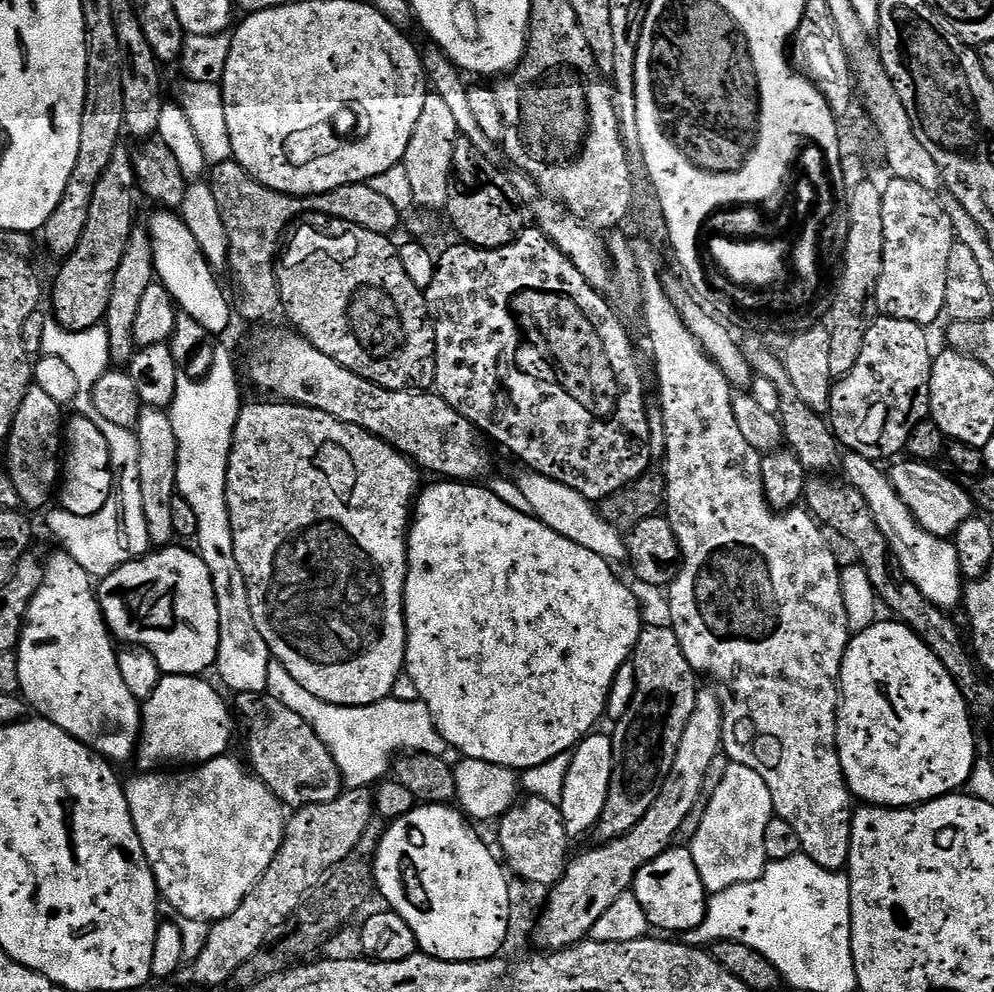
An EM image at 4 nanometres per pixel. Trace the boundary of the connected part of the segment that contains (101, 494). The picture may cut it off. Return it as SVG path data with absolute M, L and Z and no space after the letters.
M76 414L67 421L62 433L62 444L66 451L62 456L62 475L58 485L58 504L72 516L93 516L106 506L112 493L114 473L110 462L110 448L102 430L95 420Z

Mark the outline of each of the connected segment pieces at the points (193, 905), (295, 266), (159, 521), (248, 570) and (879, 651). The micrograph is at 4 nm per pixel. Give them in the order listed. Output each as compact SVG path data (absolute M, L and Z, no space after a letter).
M218 756L191 770L136 774L140 776L127 781L124 789L134 830L138 830L142 850L156 879L157 893L163 903L165 900L177 912L177 917L185 920L215 922L234 914L253 886L264 877L284 841L285 805L243 763L240 765L230 757Z
M316 216L313 224L304 224L296 233L291 233L292 241L287 241L286 251L278 264L278 279L280 282L280 306L283 315L292 319L291 327L304 339L309 340L314 347L322 350L326 358L334 358L346 370L358 374L372 384L382 386L391 392L414 392L428 390L436 383L436 329L433 317L428 310L425 293L414 282L410 282L406 270L402 270L400 253L397 245L382 234L374 234L374 230L366 230L362 226L354 226L345 220L333 220L330 216Z
M141 407L134 431L138 442L138 486L142 486L142 514L146 514L148 543L152 546L168 546L177 539L174 498L178 495L176 479L179 454L174 426L165 409Z
M291 402L268 403L272 404L245 403L241 407L240 417L237 419L236 429L233 432L232 452L229 454L228 473L225 480L225 498L228 503L230 526L233 532L234 557L238 560L242 575L246 580L246 590L249 591L250 598L250 614L254 614L254 626L258 626L258 634L262 634L271 659L280 662L289 671L290 677L294 678L303 689L310 691L315 697L322 699L323 702L333 704L334 706L370 706L372 703L391 697L394 682L405 671L404 655L406 654L406 642L408 639L406 638L406 622L404 621L404 583L408 573L408 530L414 515L414 501L418 495L418 489L421 487L421 473L416 465L408 457L403 456L396 448L390 447L385 440L379 440L376 436L371 436L369 432L362 430L358 426L342 422L322 410L304 408L300 404Z
M899 622L891 623L874 623L866 631L855 633L849 639L840 671L840 705L836 711L836 749L844 771L844 780L848 783L848 791L857 801L877 808L915 808L927 804L930 800L959 793L967 785L978 759L976 736L972 733L972 720L968 717L970 705L960 693L960 688L946 670L946 666L938 662L935 654L920 641L911 628Z

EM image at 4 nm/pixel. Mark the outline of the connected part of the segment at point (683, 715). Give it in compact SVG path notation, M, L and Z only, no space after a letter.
M660 624L641 627L640 637L636 643L636 651L632 653L630 661L636 667L636 693L632 704L622 714L620 720L615 721L612 737L612 777L610 790L606 794L606 806L598 818L594 829L597 841L607 842L622 838L627 832L632 832L638 822L654 806L662 786L668 780L670 770L674 766L674 754L678 754L678 742L682 742L682 730L686 730L686 722L690 714L694 714L696 694L698 691L697 673L692 671L690 662L686 662L686 654L678 646L678 638L670 626L664 628Z

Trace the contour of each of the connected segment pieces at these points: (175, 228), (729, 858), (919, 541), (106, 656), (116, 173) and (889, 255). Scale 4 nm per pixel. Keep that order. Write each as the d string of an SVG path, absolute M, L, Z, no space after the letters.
M156 210L153 213L146 223L146 231L152 238L156 280L176 299L177 309L183 315L194 318L194 322L213 337L223 337L220 335L231 326L232 316L234 320L234 308L228 305L228 296L216 281L217 273L202 254L202 246L198 246L194 234L190 234L190 226L186 226L175 211Z
M729 762L722 774L722 782L718 782L718 790L714 790L706 806L702 826L698 826L698 834L694 834L690 845L694 866L698 866L698 874L704 883L705 892L715 894L722 890L730 890L730 886L754 882L764 873L764 865L769 863L766 858L766 826L773 815L770 790L766 790L762 774L758 774L758 770L750 770L750 766Z
M850 451L843 453L843 479L857 488L862 498L866 498L866 506L870 506L870 514L874 514L874 522L878 522L878 530L882 530L899 571L900 568L904 571L903 579L917 588L925 600L934 606L945 610L959 609L962 604L962 577L955 543L951 539L927 532L912 517L906 502L902 502L889 473L880 468L883 467L879 463L862 458L862 454Z
M57 550L44 568L44 580L40 583L40 589L33 594L32 601L28 604L24 629L20 642L16 645L19 695L24 697L37 717L66 730L66 734L70 734L105 760L131 761L140 742L142 704L134 698L134 694L130 694L130 689L122 678L117 649L112 649L112 644L114 645L114 637L108 631L104 615L100 613L93 577L88 576L86 570L82 570L82 566L78 566L78 562L74 562L74 558L70 558L67 552Z
M119 146L114 150L113 160L94 188L90 214L80 245L59 265L60 274L52 290L52 308L56 311L54 320L60 327L71 332L97 327L103 321L110 306L110 290L114 286L118 262L122 262L122 254L126 254L126 246L137 223L136 175L132 165L132 152L125 148Z
M895 178L889 179L889 181L889 184L887 185L885 183L882 188L882 230L884 231L884 253L882 254L882 274L878 278L878 286L876 287L876 299L874 301L874 308L880 316L889 316L890 318L898 318L899 320L905 320L906 322L914 322L915 324L919 324L921 326L929 326L928 324L934 323L935 320L939 318L939 316L943 317L945 315L944 303L946 302L946 265L948 265L950 262L950 250L954 245L958 243L958 241L956 235L954 234L954 230L952 229L952 223L950 222L950 218L946 214L944 205L938 199L936 192L926 190L922 186L918 186L916 182L906 182L905 180L898 180Z

